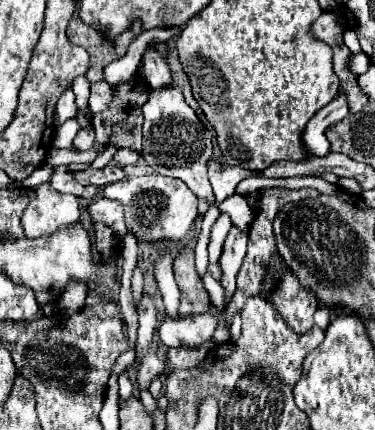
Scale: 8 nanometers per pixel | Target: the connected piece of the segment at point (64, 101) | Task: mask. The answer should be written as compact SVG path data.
M66 88L66 92L62 92L56 106L56 124L64 124L68 118L74 118L76 112L78 112L76 94L72 92L72 88Z

